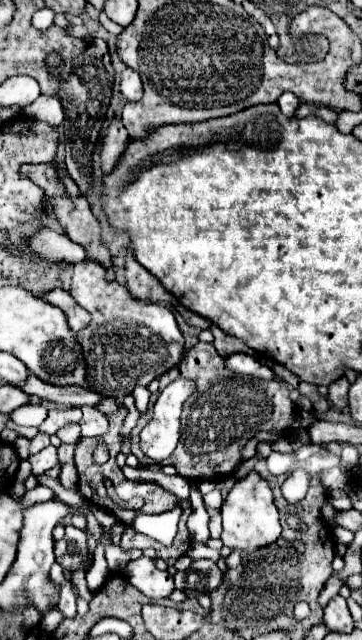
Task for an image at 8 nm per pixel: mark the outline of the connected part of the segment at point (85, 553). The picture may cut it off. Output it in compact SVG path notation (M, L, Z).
M68 525L66 537L56 543L56 561L60 565L84 565L84 571L88 571L94 563L94 555L88 547L88 537L84 531Z

